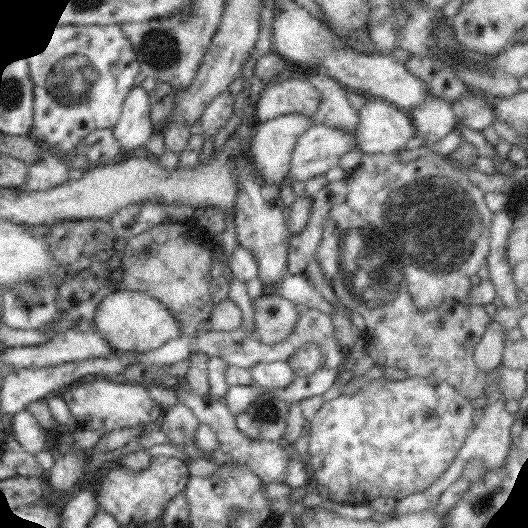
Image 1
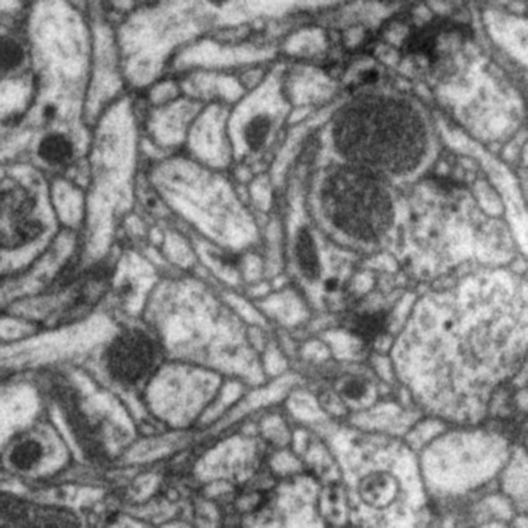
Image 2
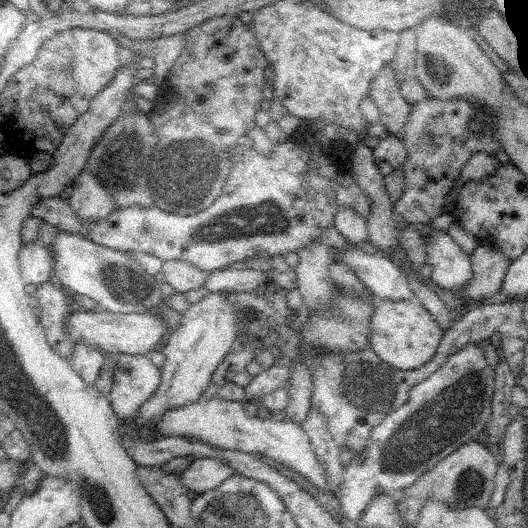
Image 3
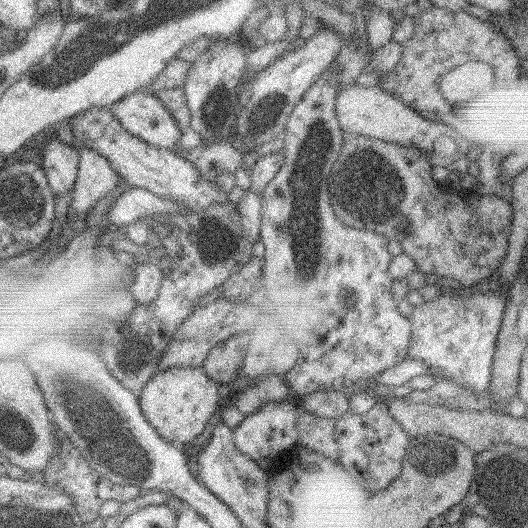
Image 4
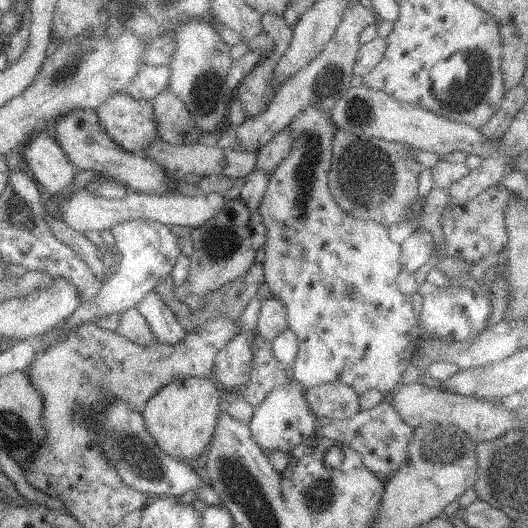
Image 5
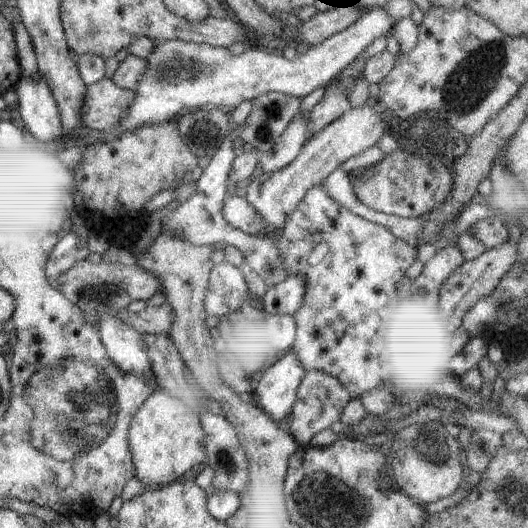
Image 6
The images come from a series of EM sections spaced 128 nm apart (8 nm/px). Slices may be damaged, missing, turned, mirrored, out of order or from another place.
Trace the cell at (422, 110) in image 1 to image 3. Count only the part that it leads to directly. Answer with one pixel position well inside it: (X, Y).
(37, 262)

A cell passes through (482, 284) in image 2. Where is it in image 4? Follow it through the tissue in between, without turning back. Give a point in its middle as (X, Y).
(457, 338)

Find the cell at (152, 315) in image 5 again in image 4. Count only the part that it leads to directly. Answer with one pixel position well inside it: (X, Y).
(148, 279)

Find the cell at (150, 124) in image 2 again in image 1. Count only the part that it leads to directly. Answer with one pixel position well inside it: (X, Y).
(293, 95)

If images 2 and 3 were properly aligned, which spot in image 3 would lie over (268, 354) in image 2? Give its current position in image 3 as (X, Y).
(353, 251)

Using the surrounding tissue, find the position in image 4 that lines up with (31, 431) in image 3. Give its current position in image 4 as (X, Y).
(122, 15)

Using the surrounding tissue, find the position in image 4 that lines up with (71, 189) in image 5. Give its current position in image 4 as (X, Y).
(76, 178)

